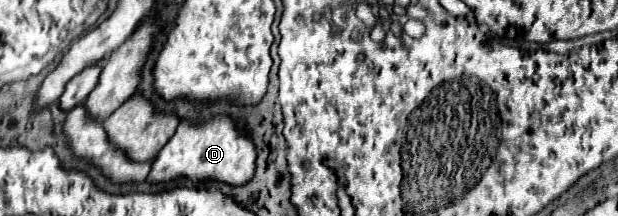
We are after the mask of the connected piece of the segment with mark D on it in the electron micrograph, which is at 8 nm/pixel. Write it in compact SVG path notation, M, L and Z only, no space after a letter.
M215 116L205 124L193 126L189 122L181 122L171 140L161 148L155 162L151 164L151 172L147 176L149 184L171 182L177 178L189 178L191 182L225 182L229 186L243 186L253 178L255 172L255 144L237 130L235 122L227 116Z

